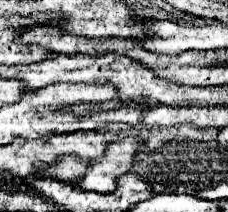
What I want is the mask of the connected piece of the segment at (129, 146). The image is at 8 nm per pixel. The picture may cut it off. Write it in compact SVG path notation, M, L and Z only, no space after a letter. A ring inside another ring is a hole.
M123 138L123 140L111 142L107 146L105 156L91 160L89 170L81 180L81 188L89 192L99 192L99 194L115 192L117 180L133 168L141 146L143 144L137 138Z

